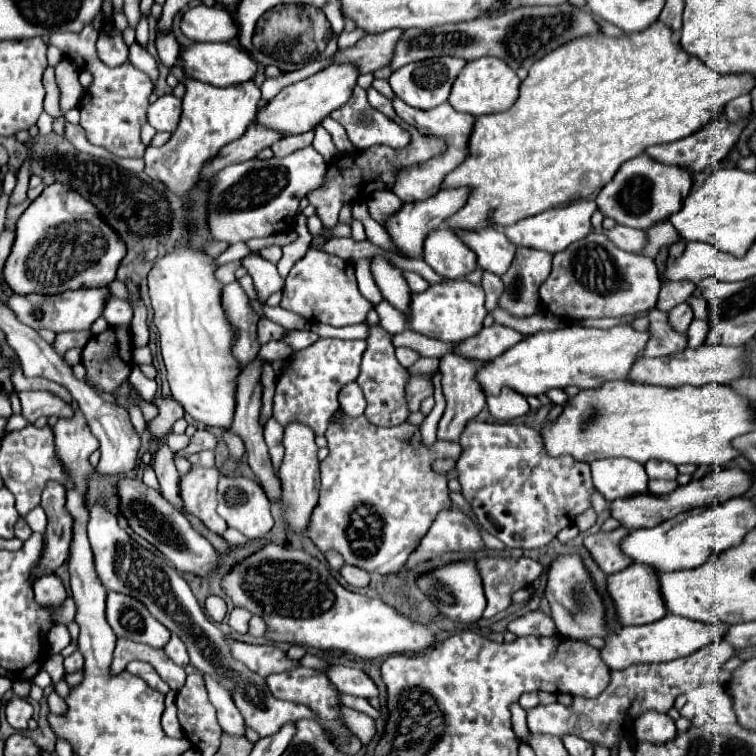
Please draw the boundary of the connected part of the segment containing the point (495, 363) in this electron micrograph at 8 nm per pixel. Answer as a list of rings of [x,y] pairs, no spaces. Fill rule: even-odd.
[[[619,324],[609,330],[565,326],[561,330],[543,330],[523,338],[501,356],[485,362],[475,380],[485,394],[497,394],[501,388],[511,388],[523,396],[541,396],[551,388],[599,388],[607,380],[621,380],[631,370],[635,356],[643,350],[649,332],[635,332],[629,324]]]

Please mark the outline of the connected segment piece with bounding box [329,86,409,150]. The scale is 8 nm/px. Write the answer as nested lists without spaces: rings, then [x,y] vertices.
[[[355,86],[351,100],[329,116],[347,130],[349,140],[359,150],[373,144],[391,144],[395,148],[403,148],[409,142],[409,132],[383,116],[379,110],[371,108],[365,90],[359,86]]]

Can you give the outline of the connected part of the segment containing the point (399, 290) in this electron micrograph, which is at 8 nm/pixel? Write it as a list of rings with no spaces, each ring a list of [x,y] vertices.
[[[373,256],[373,258],[371,258],[371,274],[373,274],[373,280],[375,280],[375,284],[379,286],[383,298],[385,298],[391,306],[395,306],[399,312],[403,312],[403,314],[405,314],[405,320],[409,320],[409,308],[407,308],[407,304],[411,302],[411,290],[409,290],[405,278],[403,278],[403,270],[395,268],[395,266],[393,266],[387,258],[383,258],[383,256]]]

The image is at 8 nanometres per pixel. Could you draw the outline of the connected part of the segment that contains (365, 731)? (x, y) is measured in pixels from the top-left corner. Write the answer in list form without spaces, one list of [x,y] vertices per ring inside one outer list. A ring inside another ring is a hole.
[[[343,708],[343,720],[347,722],[347,726],[351,728],[351,732],[363,742],[363,744],[369,744],[375,736],[375,720],[369,718],[367,714],[361,714],[357,710],[351,710],[351,708]]]

